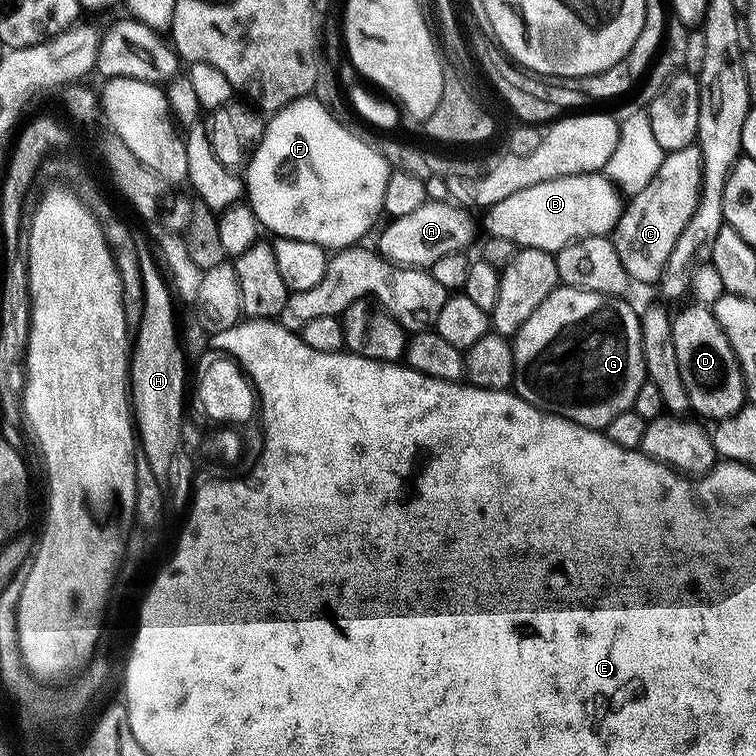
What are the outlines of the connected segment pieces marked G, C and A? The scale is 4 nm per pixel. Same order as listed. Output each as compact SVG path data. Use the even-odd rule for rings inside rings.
M557 286L512 340L516 395L530 406L597 430L607 429L618 414L629 411L646 373L640 312L626 301L594 290Z
M690 143L682 150L667 153L662 166L658 166L658 174L654 174L642 190L631 193L629 200L632 201L623 205L616 227L610 233L614 250L618 250L622 266L626 266L629 281L652 285L659 281L670 250L674 250L674 242L678 242L678 234L686 230L686 222L690 222L698 206L701 182L700 149Z
M429 199L427 204L418 206L414 214L402 214L387 221L384 233L380 236L378 250L394 264L407 264L427 269L442 254L463 252L468 243L476 236L476 224L472 221L473 213L469 209L445 200Z

